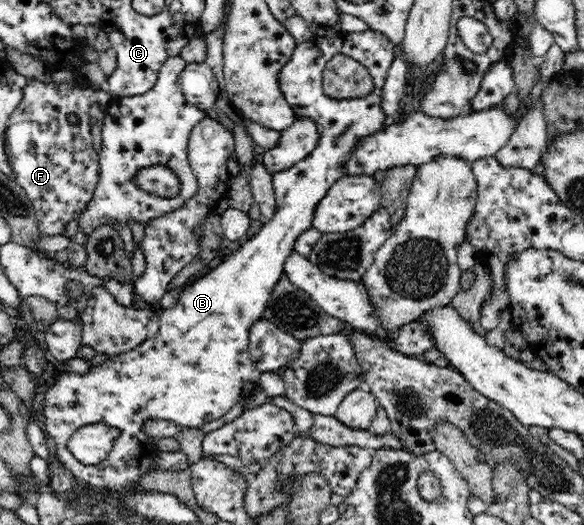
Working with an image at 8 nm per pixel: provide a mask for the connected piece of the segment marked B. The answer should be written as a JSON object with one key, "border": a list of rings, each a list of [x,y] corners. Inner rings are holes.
{"border":[[[341,30],[338,33],[335,33],[331,38],[329,37],[319,37],[313,35],[309,41],[306,41],[303,44],[299,44],[295,49],[291,60],[283,67],[281,74],[281,89],[282,93],[286,97],[286,101],[289,102],[291,108],[294,110],[295,116],[298,119],[303,118],[313,118],[315,122],[318,123],[318,126],[321,127],[319,137],[319,143],[315,147],[314,151],[310,153],[309,156],[304,157],[299,163],[296,163],[294,166],[291,166],[289,169],[283,170],[282,172],[275,172],[272,175],[272,185],[274,186],[274,193],[276,196],[276,204],[274,216],[264,222],[259,231],[251,236],[245,243],[241,244],[240,247],[231,252],[227,257],[224,258],[219,265],[214,266],[209,272],[204,273],[203,276],[198,277],[192,284],[186,286],[182,292],[180,292],[179,299],[174,307],[167,308],[161,313],[159,317],[160,329],[157,335],[154,337],[148,338],[147,341],[143,341],[141,345],[135,346],[131,351],[123,352],[114,356],[107,358],[103,363],[91,368],[90,372],[79,374],[79,373],[69,373],[61,371],[55,379],[55,384],[50,387],[45,394],[40,397],[40,412],[45,415],[45,435],[51,435],[53,441],[56,445],[56,453],[59,458],[59,462],[63,462],[63,466],[67,470],[73,472],[73,476],[77,479],[83,479],[91,487],[99,486],[106,487],[109,489],[117,490],[119,492],[128,492],[129,490],[137,490],[138,487],[138,477],[140,475],[145,475],[154,469],[154,459],[157,455],[156,449],[156,440],[153,437],[147,437],[145,432],[142,430],[142,425],[145,420],[149,418],[161,419],[167,421],[174,421],[177,425],[183,427],[196,427],[202,423],[211,423],[211,421],[217,421],[221,419],[223,415],[227,415],[237,403],[242,403],[247,397],[249,397],[252,389],[258,385],[260,379],[260,371],[256,368],[254,361],[250,358],[248,341],[250,337],[250,330],[253,328],[255,321],[259,321],[264,318],[264,311],[266,310],[267,304],[269,303],[273,288],[277,285],[279,279],[284,271],[284,261],[291,255],[292,250],[294,249],[295,241],[298,240],[299,235],[303,233],[309,227],[312,227],[312,214],[316,205],[319,204],[321,198],[324,198],[324,195],[327,194],[327,191],[331,189],[331,185],[334,185],[339,179],[346,175],[344,173],[344,168],[340,167],[344,165],[345,158],[348,157],[348,154],[351,153],[351,150],[356,146],[356,142],[362,137],[367,137],[368,134],[379,133],[389,122],[386,119],[385,114],[383,114],[383,109],[381,107],[382,101],[382,90],[386,85],[386,78],[394,60],[396,57],[395,51],[396,44],[394,44],[387,36],[384,36],[381,32],[376,32],[373,30],[365,31],[363,33],[351,33]],[[335,55],[342,56],[346,59],[355,59],[360,65],[363,65],[368,73],[371,75],[373,82],[372,93],[368,94],[367,97],[363,98],[353,98],[348,100],[337,100],[331,97],[327,97],[325,92],[323,92],[323,77],[322,73],[326,64],[335,57]],[[95,423],[102,423],[103,425],[108,425],[109,427],[116,427],[119,429],[119,435],[116,437],[115,445],[113,449],[108,453],[108,456],[104,459],[103,463],[97,465],[85,465],[79,462],[69,446],[67,446],[67,441],[69,437],[81,429],[83,425],[95,425]]]}

